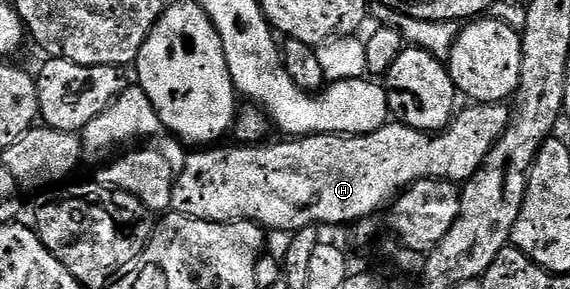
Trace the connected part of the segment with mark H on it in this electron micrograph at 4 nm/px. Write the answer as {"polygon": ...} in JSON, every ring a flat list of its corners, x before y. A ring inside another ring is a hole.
{"polygon":[[482,103,479,105,468,105,472,107,468,107,464,112,461,110,459,114,453,118,452,122,448,124,447,127,444,128,443,131,439,133,429,133,426,131,419,131,418,129,414,129,413,127,408,127,404,123,399,121,389,121,384,124,383,127,378,128,374,133,370,133,369,135,310,135,307,137,296,137,291,141,284,141,288,143,272,143,273,141,265,142,263,145,231,145,232,147,224,148,220,146,224,145,212,145,207,149,196,149,196,151,187,156,185,158,184,164,182,165,182,169,176,175,176,183,172,187,172,206,171,210,175,212,177,215,185,215,186,217,190,217,191,219,205,219,206,221,210,221,211,223,230,223,233,221,251,221,254,223,259,223,261,227,267,229,269,232,272,231,288,231,287,233,295,233,301,231,303,227,315,227,317,225,325,225,324,223,352,223,355,224,357,221,364,221,364,218,367,215,372,215,376,210,379,209,380,206,385,203,385,205,391,204,393,200,395,200,396,196,400,194,402,191,407,191,409,187,412,186,413,183,416,183,420,179,448,179,451,183,455,183,457,185,463,185,468,182,469,177,473,175,478,168,484,164,484,159,490,153,490,149,497,143,498,140,502,137,502,133,508,127,508,120,510,118,510,111,504,103]]}

